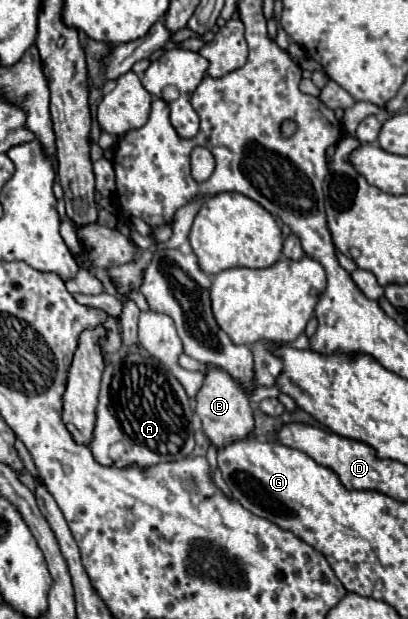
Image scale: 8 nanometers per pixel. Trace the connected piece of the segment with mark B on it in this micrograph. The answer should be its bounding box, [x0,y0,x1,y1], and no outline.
[195,366,253,448]

